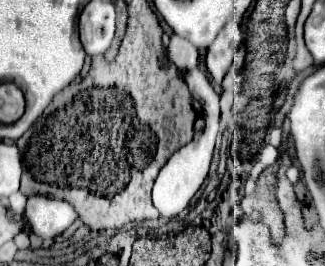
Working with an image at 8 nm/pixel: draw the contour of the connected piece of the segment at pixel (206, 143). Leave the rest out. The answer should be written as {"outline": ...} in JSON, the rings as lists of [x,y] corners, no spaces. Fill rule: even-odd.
{"outline":[[[205,117],[203,131],[199,131],[191,143],[177,149],[171,155],[171,159],[163,165],[163,169],[159,171],[155,185],[153,185],[153,205],[157,207],[161,217],[165,217],[165,219],[177,217],[189,205],[189,201],[199,191],[199,187],[203,185],[203,181],[209,173],[217,131],[219,131],[219,117]]]}

